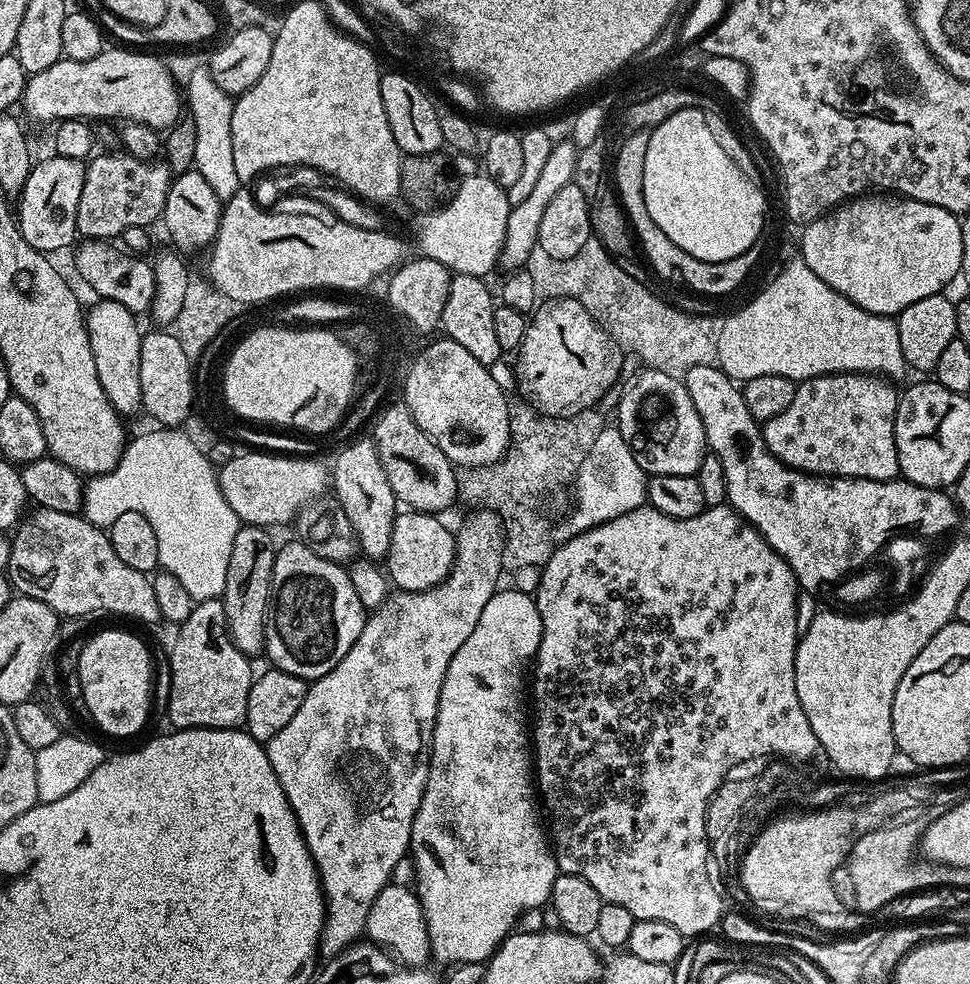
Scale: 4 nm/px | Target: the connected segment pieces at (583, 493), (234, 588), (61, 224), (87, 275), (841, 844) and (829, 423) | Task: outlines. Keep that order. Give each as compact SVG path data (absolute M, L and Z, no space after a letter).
M605 426L576 472L576 501L572 504L572 513L560 525L555 525L555 539L566 541L602 522L610 522L610 518L618 518L630 510L645 507L648 480L648 473L642 470L642 466L638 466L630 446L626 446L622 438L619 427Z
M255 526L241 527L240 533L234 538L230 550L230 566L226 566L226 590L223 594L224 613L228 623L228 636L238 646L242 655L255 658L265 651L266 622L268 621L268 600L272 597L272 571L278 551L277 541L272 541L273 533L266 528Z
M49 155L49 160L33 163L15 205L14 215L20 226L22 238L34 246L34 250L45 254L60 252L63 248L71 249L77 243L78 233L78 198L82 198L82 182L84 181L84 160L75 160L65 156Z
M85 239L75 245L75 252L77 274L88 283L90 291L97 292L99 299L122 302L122 306L137 314L149 311L155 296L155 270L148 260L107 240Z
M839 806L817 807L804 812L788 812L785 816L769 819L751 837L739 858L739 879L747 899L756 908L761 908L768 916L781 916L784 920L816 920L819 916L844 916L850 912L840 901L836 888L832 885L832 875L841 871L860 836L869 829L882 824L882 818L868 808L838 808Z
M839 372L829 376L819 376L809 380L797 383L794 400L790 406L769 420L763 421L762 435L766 446L774 453L779 460L790 468L799 468L802 472L810 472L821 476L861 476L867 480L895 480L900 476L900 467L898 466L898 450L896 449L896 435L894 426L896 425L896 406L898 403L897 389L892 389L887 379L875 374L866 372Z

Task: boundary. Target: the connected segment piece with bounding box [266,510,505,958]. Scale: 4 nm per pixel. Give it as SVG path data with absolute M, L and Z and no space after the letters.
M476 510L472 517L461 526L460 532L455 533L456 537L456 561L450 570L450 574L438 586L434 586L430 590L422 590L421 592L402 592L399 590L393 591L386 598L386 602L382 602L382 606L378 606L374 611L365 619L362 626L362 634L358 634L358 642L354 642L354 646L350 646L350 650L346 654L346 658L342 658L342 662L338 662L338 666L334 666L334 670L330 670L330 674L326 674L322 678L311 681L308 685L308 693L306 698L302 698L302 706L298 706L298 714L294 714L294 718L290 718L290 722L286 722L286 726L282 726L282 730L278 730L278 734L274 734L274 738L270 738L267 742L268 757L270 758L270 766L274 766L274 774L278 774L278 782L282 786L282 790L286 794L286 798L290 802L290 806L296 815L298 826L304 835L304 841L308 847L308 852L312 855L312 860L316 864L316 873L320 876L320 891L324 898L324 929L320 935L320 950L319 955L324 958L331 958L339 955L350 947L351 944L357 943L365 935L365 928L367 926L367 915L370 908L374 903L374 898L377 898L380 891L393 879L392 876L396 872L396 867L400 863L405 863L406 857L410 852L410 834L414 826L414 814L418 814L418 806L422 802L422 794L426 790L426 778L428 777L428 767L430 766L430 758L432 757L432 739L434 738L434 726L438 718L438 698L442 694L442 682L446 682L446 670L450 670L450 658L454 658L454 654L458 654L458 649L462 647L462 642L466 642L466 638L470 638L470 633L474 631L474 626L478 626L478 617L482 615L482 606L486 606L486 602L490 602L490 598L498 591L498 583L496 579L499 578L500 572L505 571L503 564L503 546L505 537L502 535L502 521L501 516L496 511L491 510Z

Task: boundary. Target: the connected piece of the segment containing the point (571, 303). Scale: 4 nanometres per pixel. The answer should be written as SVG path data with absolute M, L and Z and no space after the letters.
M556 299L541 303L539 307L531 313L528 321L528 329L524 335L524 341L521 342L518 351L514 356L514 367L516 374L516 387L519 395L528 401L542 415L546 416L572 416L580 411L586 411L588 408L595 408L604 399L607 392L613 391L617 387L616 379L620 376L620 355L622 349L612 340L607 330L602 327L576 300Z

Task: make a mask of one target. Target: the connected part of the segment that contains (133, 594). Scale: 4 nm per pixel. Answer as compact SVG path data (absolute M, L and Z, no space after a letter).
M37 507L30 516L25 515L11 537L11 554L6 574L13 589L24 596L46 602L61 617L88 616L91 612L113 612L116 616L129 616L144 624L161 623L158 598L154 598L151 579L145 573L126 566L110 542L107 531L96 528L83 515L62 510Z

